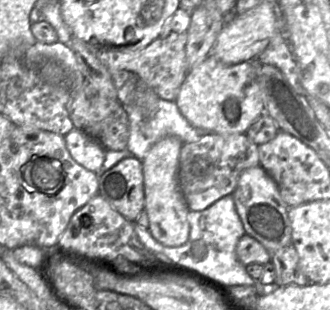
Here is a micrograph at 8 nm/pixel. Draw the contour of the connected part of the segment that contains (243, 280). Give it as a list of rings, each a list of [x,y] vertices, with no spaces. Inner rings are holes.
[[[232,194],[227,195],[202,211],[189,211],[187,219],[190,226],[189,238],[181,246],[168,247],[158,242],[148,229],[134,223],[134,229],[140,242],[151,252],[168,257],[172,263],[192,268],[226,286],[250,286],[257,284],[246,272],[236,254],[236,245],[245,234],[243,223],[236,211]]]

